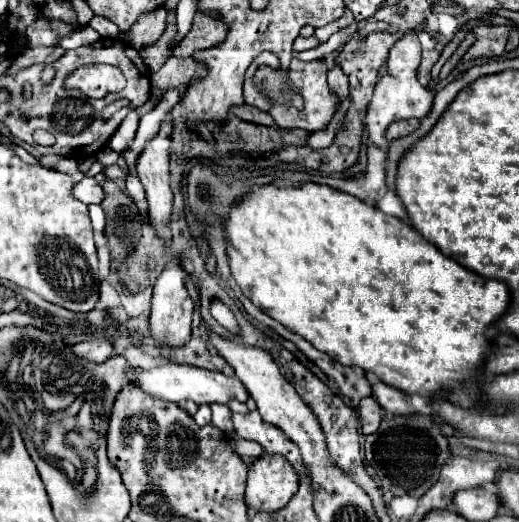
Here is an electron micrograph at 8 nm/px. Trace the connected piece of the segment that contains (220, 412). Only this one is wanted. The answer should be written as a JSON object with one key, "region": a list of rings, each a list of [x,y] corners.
{"region":[[[212,404],[212,414],[214,414],[214,426],[218,426],[222,432],[226,432],[228,436],[234,434],[234,426],[230,420],[230,408],[228,406],[220,406],[220,404]]]}

